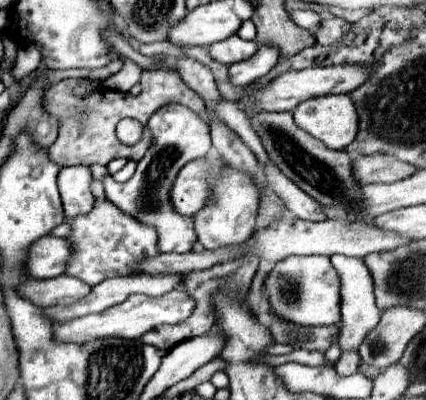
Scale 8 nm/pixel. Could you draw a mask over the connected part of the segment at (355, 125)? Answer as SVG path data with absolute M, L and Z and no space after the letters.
M325 95L325 97L313 97L297 105L293 111L293 117L297 119L297 125L305 129L315 139L323 141L329 149L345 149L359 131L359 115L353 99L349 95Z

